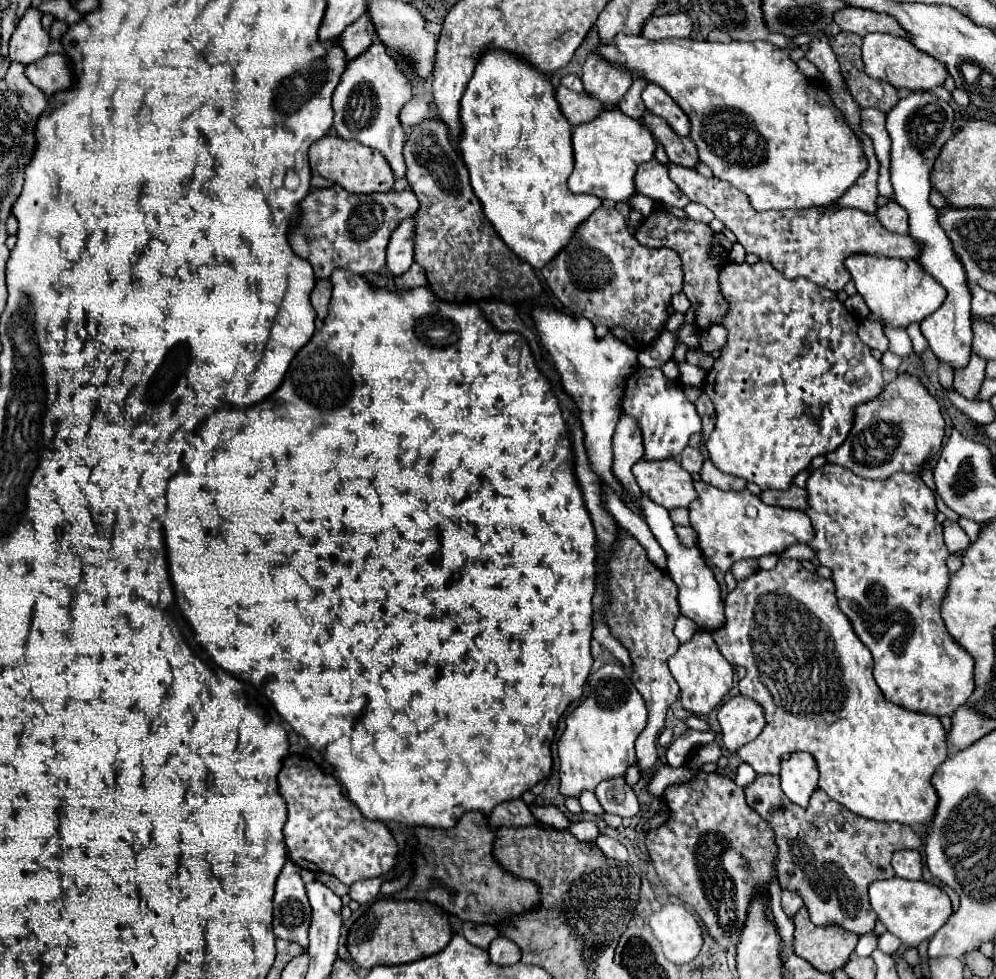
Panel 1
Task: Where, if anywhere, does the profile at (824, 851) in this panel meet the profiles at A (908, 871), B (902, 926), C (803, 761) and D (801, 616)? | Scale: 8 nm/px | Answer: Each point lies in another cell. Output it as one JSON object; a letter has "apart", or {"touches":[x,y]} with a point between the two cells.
{"A":{"touches":[894,852]},"B":{"touches":[868,894]},"C":{"touches":[789,798]},"D":{"touches":[860,815]}}

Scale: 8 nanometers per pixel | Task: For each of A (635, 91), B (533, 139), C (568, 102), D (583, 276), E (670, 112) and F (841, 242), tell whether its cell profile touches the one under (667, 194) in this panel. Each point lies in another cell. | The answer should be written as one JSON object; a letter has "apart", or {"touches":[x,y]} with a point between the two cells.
{"A":"apart","B":"apart","C":"apart","D":"apart","E":"apart","F":{"touches":[676,184]}}

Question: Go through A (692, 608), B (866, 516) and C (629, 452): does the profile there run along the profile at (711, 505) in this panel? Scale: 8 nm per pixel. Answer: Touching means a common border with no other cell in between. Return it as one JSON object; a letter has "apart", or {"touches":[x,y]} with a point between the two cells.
{"A":{"touches":[704,557]},"B":{"touches":[811,525]},"C":"apart"}

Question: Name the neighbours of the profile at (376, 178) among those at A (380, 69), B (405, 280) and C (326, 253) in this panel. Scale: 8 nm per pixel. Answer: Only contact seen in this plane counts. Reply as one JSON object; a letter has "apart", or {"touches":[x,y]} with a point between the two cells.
{"A":{"touches":[370,147]},"B":"apart","C":{"touches":[360,193]}}

